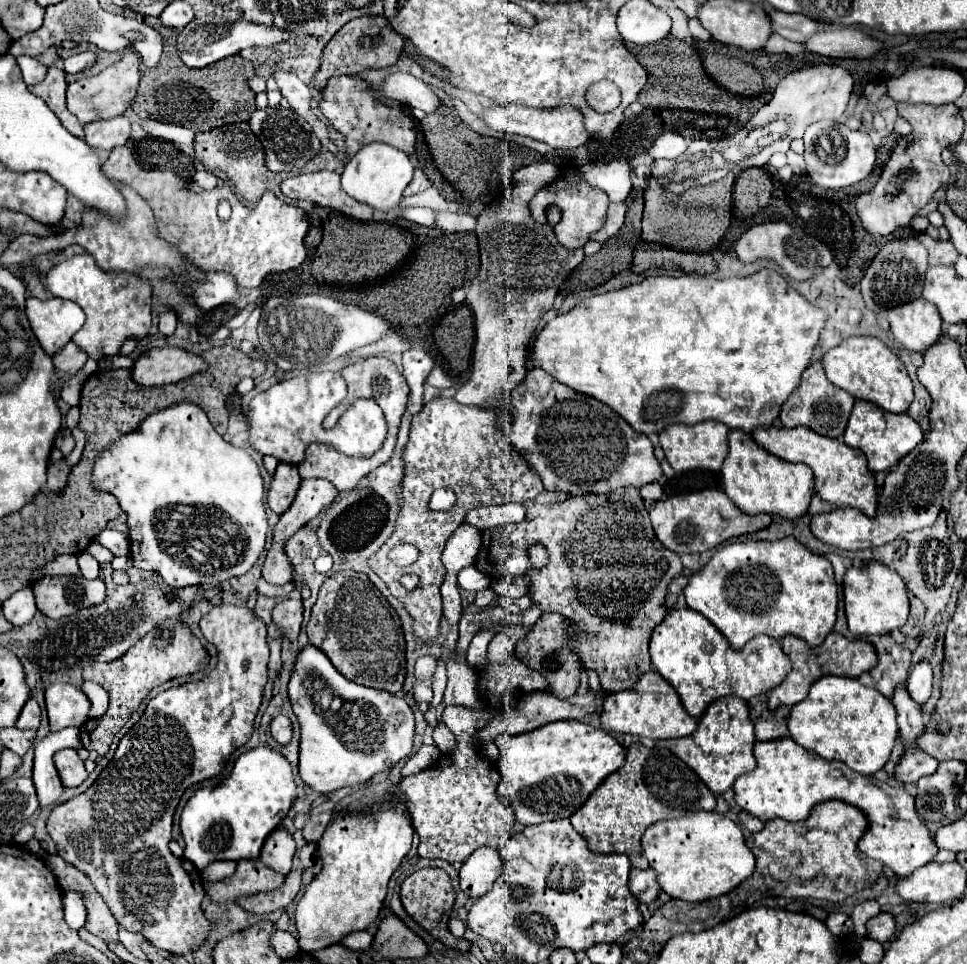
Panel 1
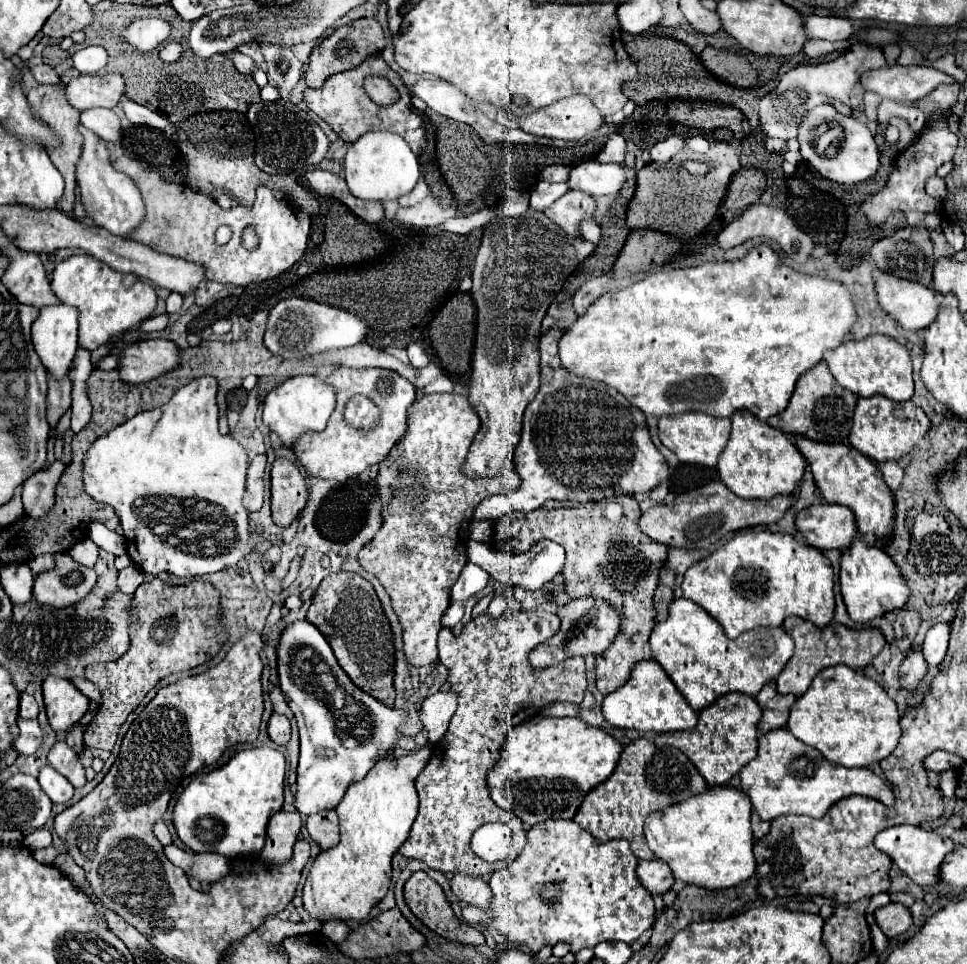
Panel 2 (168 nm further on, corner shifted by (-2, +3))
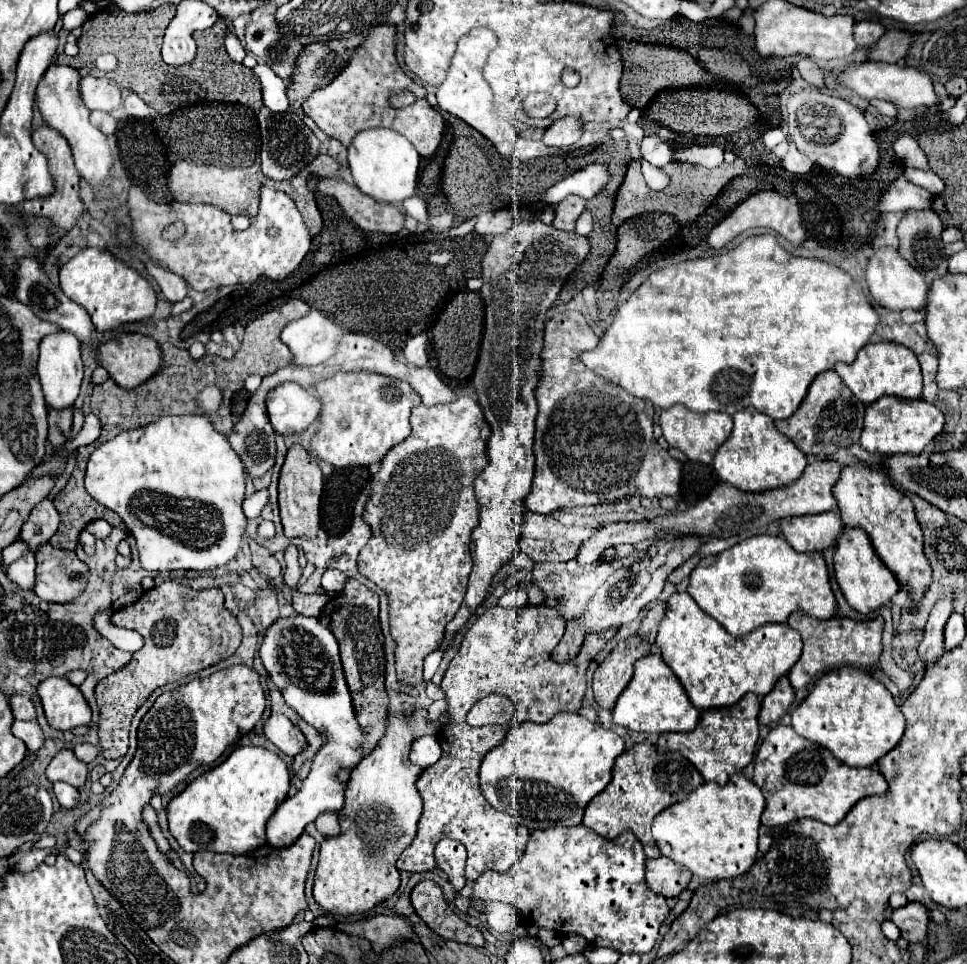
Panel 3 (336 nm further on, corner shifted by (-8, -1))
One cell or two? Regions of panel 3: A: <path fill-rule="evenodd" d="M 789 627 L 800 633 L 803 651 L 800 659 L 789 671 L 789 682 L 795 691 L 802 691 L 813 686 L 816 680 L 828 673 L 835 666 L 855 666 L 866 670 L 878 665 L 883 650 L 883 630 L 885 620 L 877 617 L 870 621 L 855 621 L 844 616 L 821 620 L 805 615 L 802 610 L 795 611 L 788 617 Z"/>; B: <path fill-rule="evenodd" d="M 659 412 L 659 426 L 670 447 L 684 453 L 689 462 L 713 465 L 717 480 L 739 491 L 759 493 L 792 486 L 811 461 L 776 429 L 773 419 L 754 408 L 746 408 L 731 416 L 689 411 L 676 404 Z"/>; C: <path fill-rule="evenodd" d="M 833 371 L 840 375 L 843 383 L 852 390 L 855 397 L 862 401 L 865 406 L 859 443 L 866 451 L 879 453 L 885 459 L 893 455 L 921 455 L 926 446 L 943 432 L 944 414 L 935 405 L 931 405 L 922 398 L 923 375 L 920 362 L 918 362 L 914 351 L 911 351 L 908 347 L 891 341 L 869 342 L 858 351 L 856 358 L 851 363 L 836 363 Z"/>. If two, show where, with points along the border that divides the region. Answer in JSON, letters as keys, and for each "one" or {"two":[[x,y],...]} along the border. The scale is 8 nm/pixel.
{"A":"one","B":{"two":[[733,416],[731,430],[715,451],[712,464]]},"C":{"two":[[921,398],[910,399],[885,394],[864,405]]}}

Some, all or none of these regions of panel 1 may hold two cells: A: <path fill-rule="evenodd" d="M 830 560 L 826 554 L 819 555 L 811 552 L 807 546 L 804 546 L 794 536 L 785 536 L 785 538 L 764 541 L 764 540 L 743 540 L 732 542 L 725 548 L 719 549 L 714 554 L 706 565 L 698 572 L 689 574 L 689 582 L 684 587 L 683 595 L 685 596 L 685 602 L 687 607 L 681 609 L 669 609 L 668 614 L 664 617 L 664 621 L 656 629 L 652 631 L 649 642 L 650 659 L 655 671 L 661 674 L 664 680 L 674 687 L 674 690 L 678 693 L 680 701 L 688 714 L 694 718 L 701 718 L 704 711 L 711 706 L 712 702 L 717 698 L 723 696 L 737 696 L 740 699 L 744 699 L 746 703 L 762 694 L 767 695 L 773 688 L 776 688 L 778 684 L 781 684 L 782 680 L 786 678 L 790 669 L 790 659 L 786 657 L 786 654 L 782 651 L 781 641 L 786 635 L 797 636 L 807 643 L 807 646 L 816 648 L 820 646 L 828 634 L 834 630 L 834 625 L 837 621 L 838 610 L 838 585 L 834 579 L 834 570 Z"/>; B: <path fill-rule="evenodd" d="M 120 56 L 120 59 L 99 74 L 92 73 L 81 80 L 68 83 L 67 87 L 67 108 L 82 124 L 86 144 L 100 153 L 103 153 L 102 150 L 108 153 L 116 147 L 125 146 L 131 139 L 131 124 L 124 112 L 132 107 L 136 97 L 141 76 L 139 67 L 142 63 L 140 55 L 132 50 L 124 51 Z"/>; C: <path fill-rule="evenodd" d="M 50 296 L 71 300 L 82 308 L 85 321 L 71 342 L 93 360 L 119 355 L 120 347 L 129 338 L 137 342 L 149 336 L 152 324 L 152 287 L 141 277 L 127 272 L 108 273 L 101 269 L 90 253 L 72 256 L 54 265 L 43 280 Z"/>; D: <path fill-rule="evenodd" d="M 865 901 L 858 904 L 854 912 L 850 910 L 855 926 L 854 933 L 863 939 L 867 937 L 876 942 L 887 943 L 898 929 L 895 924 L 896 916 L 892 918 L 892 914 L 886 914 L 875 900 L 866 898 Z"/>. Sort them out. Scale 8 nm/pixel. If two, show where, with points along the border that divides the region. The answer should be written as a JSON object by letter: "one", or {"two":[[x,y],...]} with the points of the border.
{"A":{"two":[[686,607],[701,613],[734,649],[739,649],[750,639],[762,634],[780,641]]},"B":{"two":[[123,115],[89,121],[83,127]]},"C":"one","D":{"two":[[883,911],[874,915],[865,924],[867,936]]}}

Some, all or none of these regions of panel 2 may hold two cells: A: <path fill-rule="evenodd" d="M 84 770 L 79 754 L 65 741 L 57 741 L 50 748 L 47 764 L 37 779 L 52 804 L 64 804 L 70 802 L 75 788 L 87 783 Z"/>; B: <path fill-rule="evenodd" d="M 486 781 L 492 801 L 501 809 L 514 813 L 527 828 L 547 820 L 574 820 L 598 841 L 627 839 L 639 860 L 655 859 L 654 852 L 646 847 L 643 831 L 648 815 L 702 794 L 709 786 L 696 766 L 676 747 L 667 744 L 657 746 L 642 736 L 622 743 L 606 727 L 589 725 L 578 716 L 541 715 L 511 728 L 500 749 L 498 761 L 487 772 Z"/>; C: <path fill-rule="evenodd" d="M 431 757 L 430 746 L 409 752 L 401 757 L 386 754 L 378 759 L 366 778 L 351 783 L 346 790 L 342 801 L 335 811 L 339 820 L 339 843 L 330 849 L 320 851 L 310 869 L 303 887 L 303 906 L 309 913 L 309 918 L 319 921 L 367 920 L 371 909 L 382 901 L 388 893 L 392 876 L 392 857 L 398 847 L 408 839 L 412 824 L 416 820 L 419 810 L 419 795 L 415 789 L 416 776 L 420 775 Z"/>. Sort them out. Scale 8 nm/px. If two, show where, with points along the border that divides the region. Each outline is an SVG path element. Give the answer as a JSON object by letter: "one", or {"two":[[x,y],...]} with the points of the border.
{"A":{"two":[[46,764],[53,766],[75,787]]},"B":{"two":[[624,743],[609,776],[597,784],[583,798],[573,819]]},"C":"one"}

